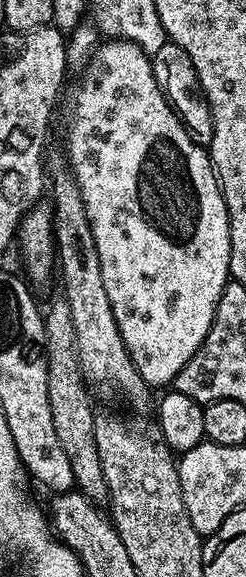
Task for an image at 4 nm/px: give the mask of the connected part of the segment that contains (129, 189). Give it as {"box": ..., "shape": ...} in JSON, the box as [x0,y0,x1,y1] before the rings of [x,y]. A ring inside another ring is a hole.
{"box":[66,40,230,388],"shape":[[[125,40],[101,41],[81,74],[84,75],[81,76],[80,83],[76,86],[76,95],[72,98],[66,161],[72,168],[72,174],[82,192],[82,200],[86,204],[94,240],[100,253],[102,280],[106,284],[106,296],[110,296],[114,320],[118,320],[118,332],[122,332],[126,348],[135,357],[136,367],[145,387],[168,388],[175,383],[178,372],[186,368],[190,356],[198,352],[202,340],[206,340],[206,332],[210,332],[210,324],[218,308],[218,296],[222,296],[222,288],[230,280],[230,224],[224,197],[220,191],[220,181],[216,178],[216,169],[212,167],[212,159],[209,158],[207,149],[192,139],[192,135],[180,123],[180,117],[174,113],[172,105],[166,101],[163,92],[158,88],[158,80],[154,80],[151,57],[144,54],[138,44]]]}

